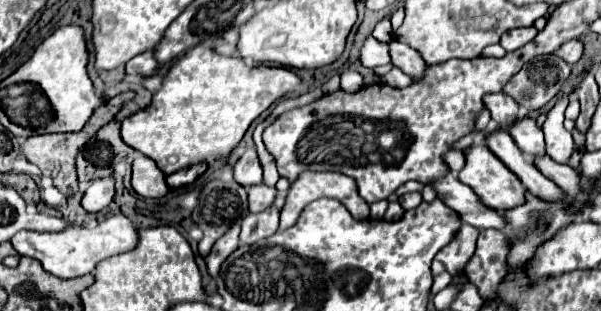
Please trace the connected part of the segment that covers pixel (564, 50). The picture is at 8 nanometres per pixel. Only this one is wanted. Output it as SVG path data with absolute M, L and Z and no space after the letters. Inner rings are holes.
M573 38L573 40L565 42L563 46L559 46L559 48L555 50L555 54L557 54L559 58L563 58L565 62L575 64L575 62L581 58L581 54L583 54L583 42L581 42L579 38Z

